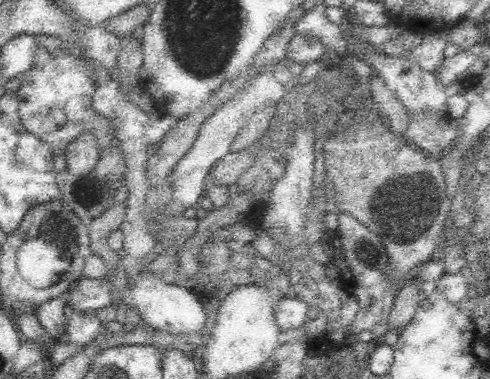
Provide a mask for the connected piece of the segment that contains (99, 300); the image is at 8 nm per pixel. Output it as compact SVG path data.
M82 277L70 289L69 305L79 312L100 312L110 306L112 293L110 283L102 279L88 279Z

